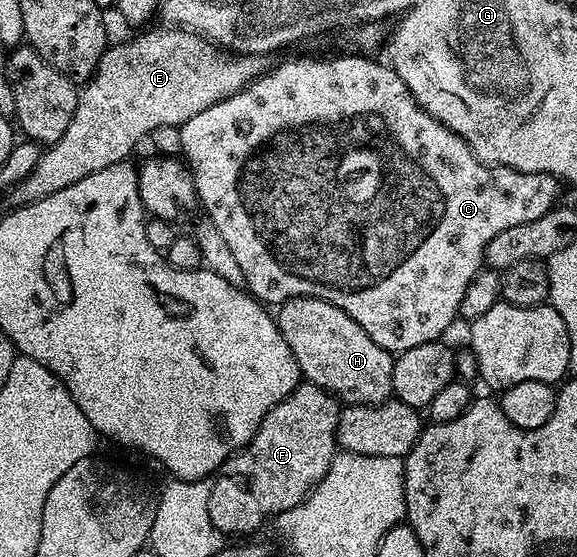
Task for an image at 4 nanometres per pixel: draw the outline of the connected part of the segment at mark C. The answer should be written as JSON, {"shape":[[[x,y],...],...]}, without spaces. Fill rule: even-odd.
{"shape":[[[366,54],[353,55],[334,56],[331,60],[321,60],[318,56],[298,56],[295,60],[286,60],[283,64],[276,65],[275,68],[273,65],[244,90],[232,94],[232,98],[224,98],[220,102],[216,102],[216,106],[208,106],[208,110],[200,110],[200,114],[196,114],[196,118],[188,118],[188,122],[184,122],[177,129],[178,144],[182,147],[183,154],[181,153],[181,155],[188,165],[190,173],[194,176],[194,188],[198,191],[201,207],[203,209],[206,207],[205,215],[216,226],[216,230],[220,230],[224,242],[228,242],[228,250],[232,250],[237,264],[240,265],[240,270],[244,270],[245,287],[251,296],[261,300],[267,306],[283,304],[291,296],[315,296],[324,302],[332,302],[332,306],[340,306],[340,310],[344,310],[344,314],[356,318],[356,322],[360,322],[364,334],[368,334],[368,338],[372,338],[372,342],[376,342],[376,346],[384,346],[384,350],[388,350],[391,354],[397,354],[404,350],[412,350],[412,346],[420,346],[442,338],[442,335],[449,330],[450,323],[454,319],[459,319],[461,299],[464,298],[464,292],[467,290],[469,283],[484,268],[488,242],[492,242],[492,238],[496,238],[496,234],[502,233],[503,230],[509,230],[512,226],[520,226],[520,222],[536,222],[536,218],[548,214],[550,209],[559,203],[558,188],[560,188],[560,181],[555,176],[549,176],[548,174],[517,172],[511,168],[491,168],[489,164],[482,163],[476,158],[473,150],[466,145],[464,138],[460,138],[439,120],[432,118],[414,101],[414,95],[410,93],[408,86],[404,86],[404,82],[396,74],[396,70],[390,67],[389,63],[382,61],[381,64],[380,61],[374,60],[378,58],[371,58]]]}

